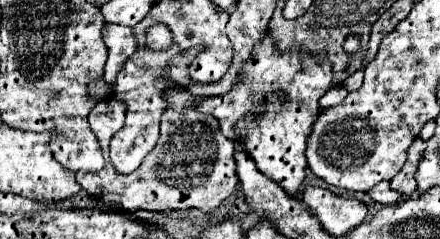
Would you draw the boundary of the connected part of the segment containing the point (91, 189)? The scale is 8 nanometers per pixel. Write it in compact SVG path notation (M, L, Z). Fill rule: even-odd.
M168 87L164 91L164 99L168 107L162 115L160 141L144 157L142 165L130 175L118 173L108 157L108 143L124 121L126 103L114 97L102 99L88 115L88 121L92 131L98 135L98 141L102 143L106 165L98 173L76 171L74 177L82 185L82 189L86 189L92 197L102 199L104 203L116 203L128 213L140 209L172 213L192 207L200 211L212 211L226 197L230 197L238 185L234 165L234 143L220 133L218 121L212 115L204 115L198 111L200 99L190 95L186 89Z

